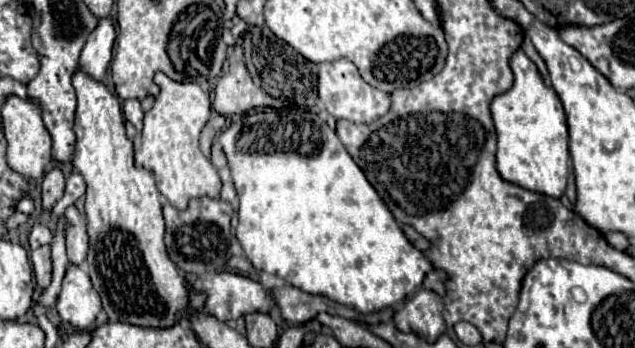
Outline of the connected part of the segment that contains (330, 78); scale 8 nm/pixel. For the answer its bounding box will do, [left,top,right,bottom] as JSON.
[318,60,390,124]

